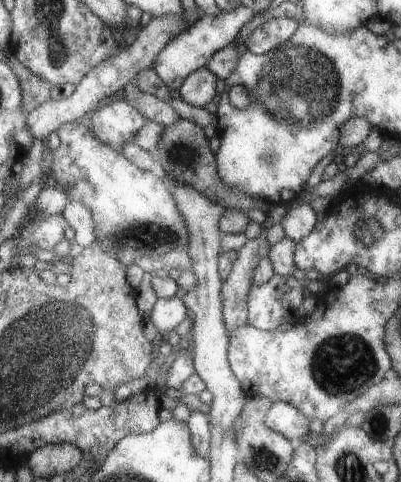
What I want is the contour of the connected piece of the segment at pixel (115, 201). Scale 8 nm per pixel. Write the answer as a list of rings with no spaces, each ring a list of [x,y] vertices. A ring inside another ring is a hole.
[[[87,120],[71,121],[64,124],[57,134],[61,140],[60,146],[53,151],[53,183],[61,186],[69,198],[85,204],[90,210],[94,224],[95,241],[108,252],[116,254],[127,267],[134,265],[134,261],[142,257],[163,256],[171,253],[174,248],[188,248],[189,236],[187,223],[176,206],[170,187],[163,178],[136,166],[134,162],[114,149],[102,143],[91,130]]]

